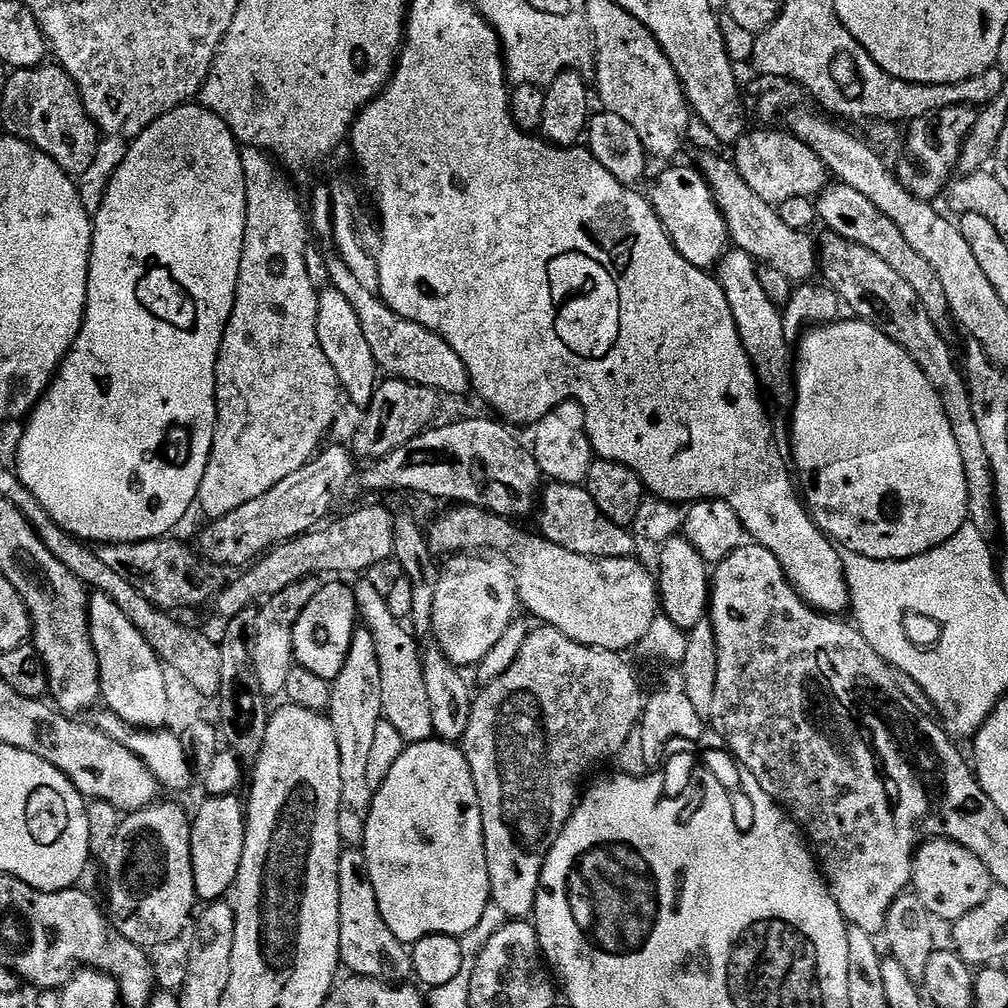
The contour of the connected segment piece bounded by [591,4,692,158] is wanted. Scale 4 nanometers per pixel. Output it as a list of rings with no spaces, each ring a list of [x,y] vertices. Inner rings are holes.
[[[615,4],[609,10],[596,9],[592,18],[596,39],[597,89],[609,111],[623,118],[636,130],[649,155],[672,158],[680,150],[692,114],[686,109],[683,84],[671,62],[647,28],[633,15]],[[636,46],[642,46],[644,60]]]

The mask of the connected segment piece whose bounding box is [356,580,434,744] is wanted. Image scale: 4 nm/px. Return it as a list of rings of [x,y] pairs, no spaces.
[[[364,580],[358,587],[356,606],[361,617],[364,616],[367,627],[374,638],[374,646],[378,650],[378,670],[380,671],[380,693],[382,694],[382,716],[388,724],[408,744],[417,744],[423,740],[433,739],[432,715],[430,714],[430,698],[426,694],[422,652],[416,649],[416,640],[390,614],[385,593],[380,592]]]

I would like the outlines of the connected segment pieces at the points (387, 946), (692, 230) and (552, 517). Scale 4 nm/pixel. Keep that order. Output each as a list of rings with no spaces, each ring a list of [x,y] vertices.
[[[344,850],[340,854],[338,874],[338,894],[340,895],[340,962],[349,973],[366,979],[385,982],[404,982],[413,975],[411,951],[390,934],[390,926],[378,910],[378,898],[368,877],[368,867],[363,851]]]
[[[695,167],[666,169],[657,178],[656,185],[652,188],[650,208],[651,211],[656,211],[657,217],[655,219],[663,226],[664,231],[668,233],[668,237],[672,239],[672,245],[682,254],[682,258],[686,258],[686,262],[690,262],[696,268],[708,270],[711,269],[712,263],[713,267],[725,255],[720,250],[720,244],[730,244],[730,237],[724,215],[716,204],[716,196],[708,185],[708,179],[701,175]]]
[[[549,483],[543,489],[542,499],[538,504],[539,512],[539,531],[542,535],[550,542],[554,542],[574,554],[582,554],[598,560],[609,560],[610,558],[622,560],[637,555],[638,540],[636,536],[627,527],[616,525],[610,518],[604,516],[584,486]]]

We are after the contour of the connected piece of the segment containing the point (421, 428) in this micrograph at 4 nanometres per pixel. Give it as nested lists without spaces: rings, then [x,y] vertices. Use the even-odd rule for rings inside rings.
[[[392,377],[383,379],[377,385],[371,402],[365,407],[364,426],[352,426],[348,430],[349,440],[356,442],[355,457],[359,461],[384,459],[393,450],[427,431],[435,421],[433,419],[440,408],[440,400],[441,395],[432,388],[418,387]]]

